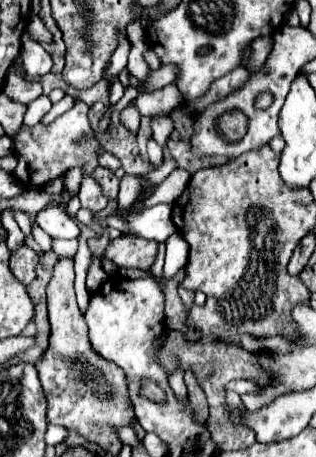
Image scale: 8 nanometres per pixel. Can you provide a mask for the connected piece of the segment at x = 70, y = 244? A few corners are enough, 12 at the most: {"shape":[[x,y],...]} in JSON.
{"shape":[[52,239],[52,252],[74,258],[78,240]]}

